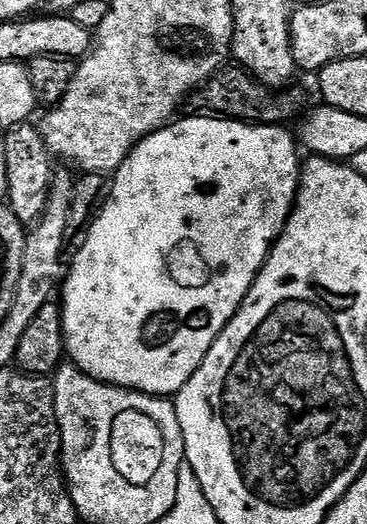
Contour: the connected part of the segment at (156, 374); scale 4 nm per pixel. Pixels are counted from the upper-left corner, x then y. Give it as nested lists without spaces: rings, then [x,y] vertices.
[[[186,116],[162,126],[147,138],[141,139],[129,152],[129,156],[114,171],[111,183],[111,198],[92,224],[85,244],[73,255],[65,281],[61,286],[63,341],[65,354],[79,369],[98,382],[107,382],[111,386],[122,386],[128,390],[137,390],[141,394],[156,396],[174,396],[179,389],[197,372],[205,360],[209,348],[217,336],[233,320],[239,305],[245,300],[249,288],[255,283],[259,269],[267,263],[271,247],[285,228],[291,209],[295,206],[295,193],[299,190],[301,173],[300,147],[292,131],[282,125],[264,126],[250,122],[233,122],[229,118],[210,116]]]

